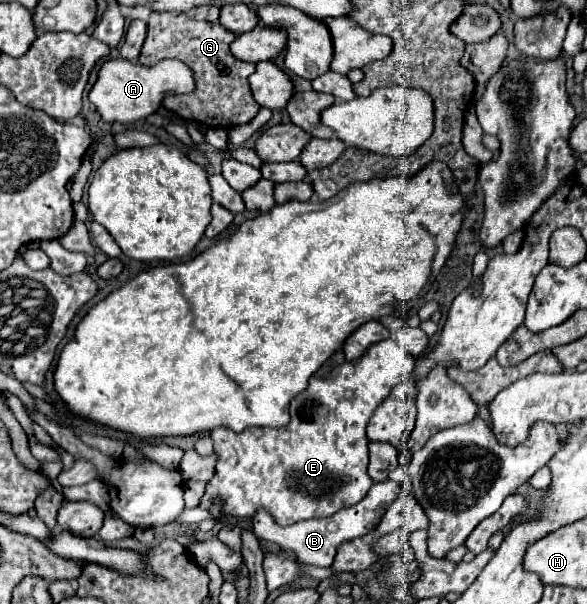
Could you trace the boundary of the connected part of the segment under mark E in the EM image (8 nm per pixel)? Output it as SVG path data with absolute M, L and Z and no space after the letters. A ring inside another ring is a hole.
M394 339L374 343L360 359L344 363L330 371L328 377L308 381L304 393L296 395L290 403L290 423L280 429L248 427L242 433L234 433L228 427L216 427L210 431L214 451L218 453L216 475L210 479L202 497L202 507L208 509L216 497L224 501L224 513L230 517L244 519L246 513L266 509L274 515L280 525L294 525L304 519L330 517L336 511L356 505L362 495L372 487L368 477L368 437L366 423L374 409L386 399L394 385L413 377L418 357L402 349Z

